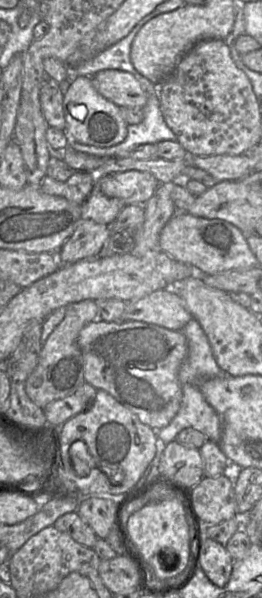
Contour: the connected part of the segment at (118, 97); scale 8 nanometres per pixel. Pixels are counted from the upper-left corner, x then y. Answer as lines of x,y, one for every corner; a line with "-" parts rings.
103,70
92,76
95,90
118,107
140,108
147,102
147,94
139,81
128,72

